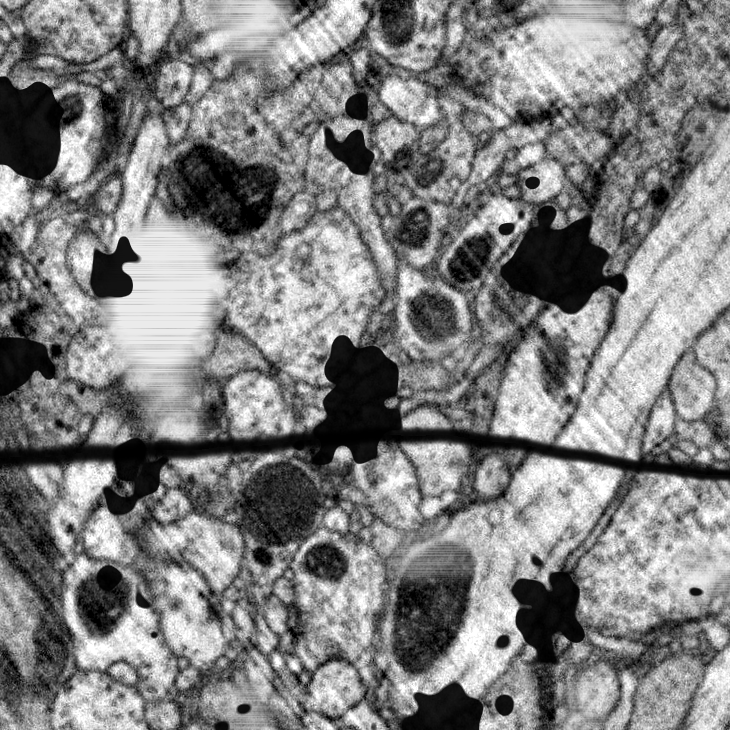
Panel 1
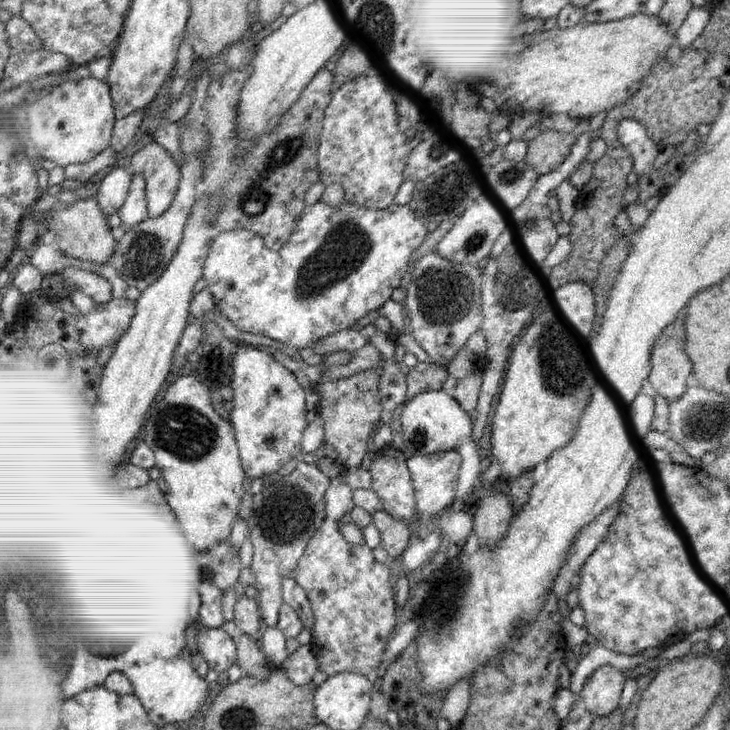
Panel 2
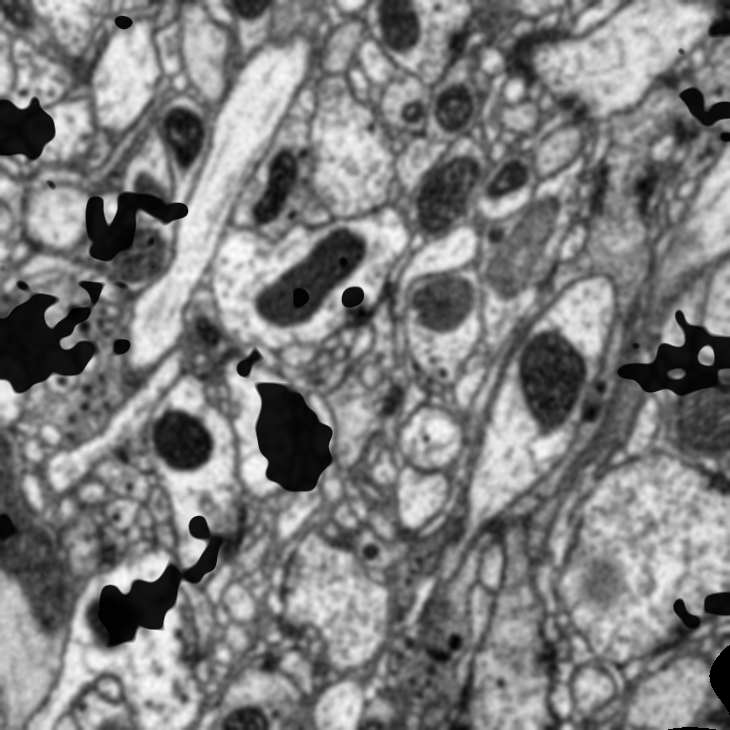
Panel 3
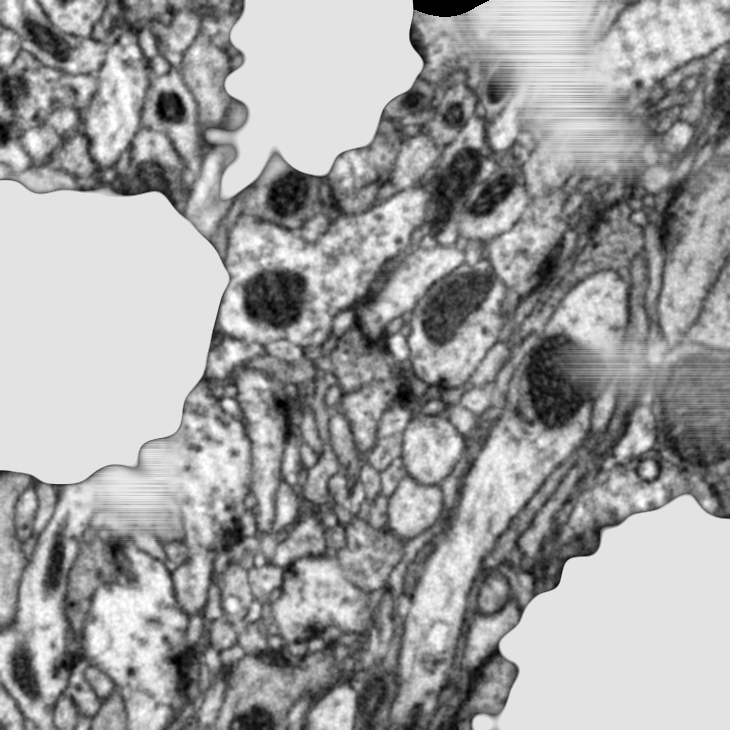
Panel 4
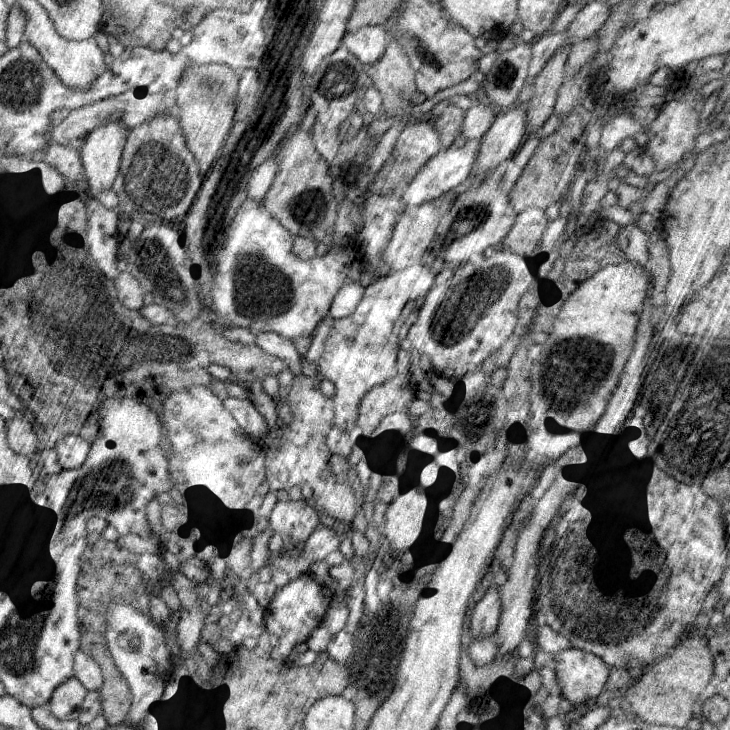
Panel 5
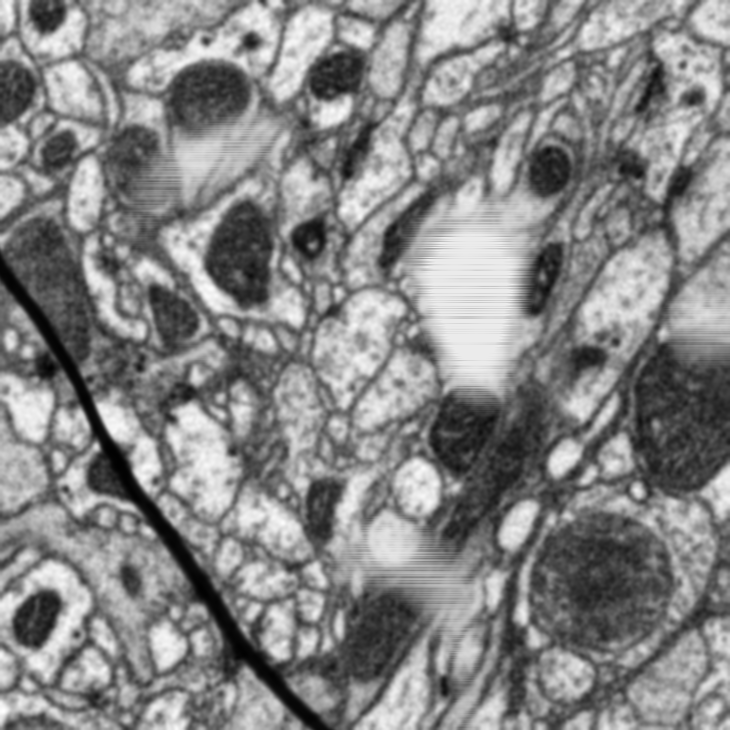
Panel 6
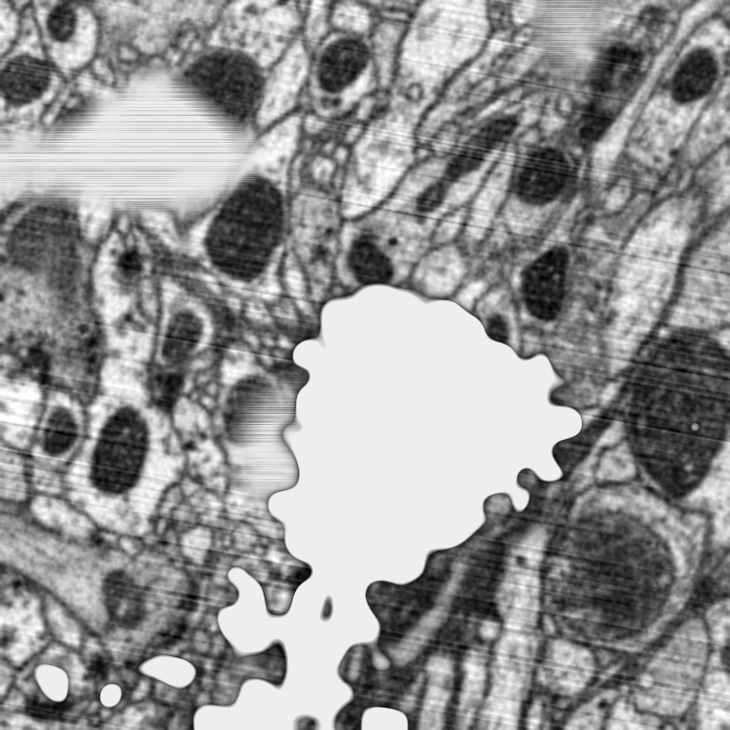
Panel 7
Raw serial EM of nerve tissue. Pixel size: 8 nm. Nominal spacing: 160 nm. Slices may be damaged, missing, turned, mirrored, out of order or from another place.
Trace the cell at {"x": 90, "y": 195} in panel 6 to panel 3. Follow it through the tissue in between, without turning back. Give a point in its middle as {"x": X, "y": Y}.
{"x": 123, "y": 82}

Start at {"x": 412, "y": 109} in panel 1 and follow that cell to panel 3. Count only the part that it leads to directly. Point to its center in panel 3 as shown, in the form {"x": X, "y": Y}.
{"x": 381, "y": 70}

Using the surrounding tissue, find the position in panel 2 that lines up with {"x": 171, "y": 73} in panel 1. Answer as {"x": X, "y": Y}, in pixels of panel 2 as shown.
{"x": 182, "y": 60}

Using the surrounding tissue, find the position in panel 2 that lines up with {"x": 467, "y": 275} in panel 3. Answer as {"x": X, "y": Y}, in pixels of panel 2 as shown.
{"x": 480, "y": 267}

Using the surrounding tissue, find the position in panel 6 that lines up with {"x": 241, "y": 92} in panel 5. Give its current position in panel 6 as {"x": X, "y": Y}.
{"x": 235, "y": 96}

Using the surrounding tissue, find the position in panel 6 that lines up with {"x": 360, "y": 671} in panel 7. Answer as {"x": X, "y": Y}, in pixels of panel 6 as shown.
{"x": 344, "y": 682}

